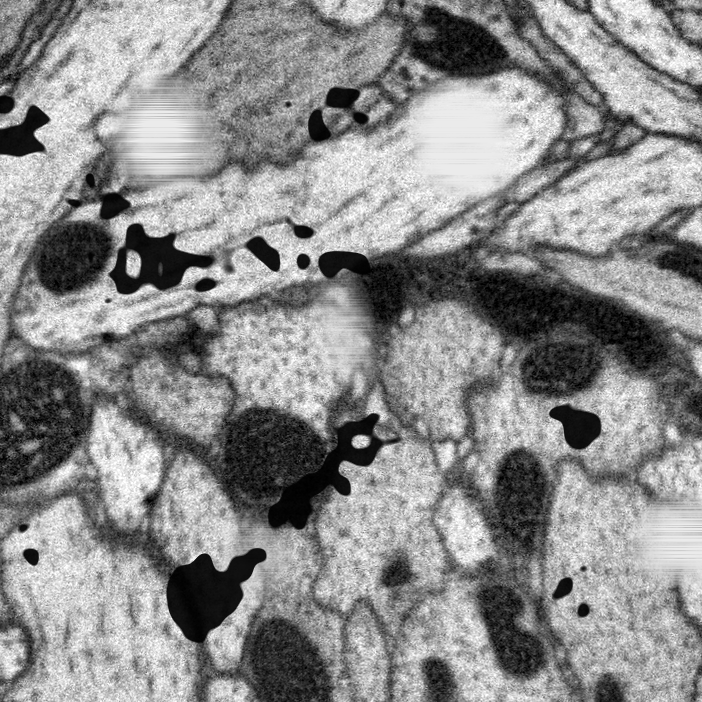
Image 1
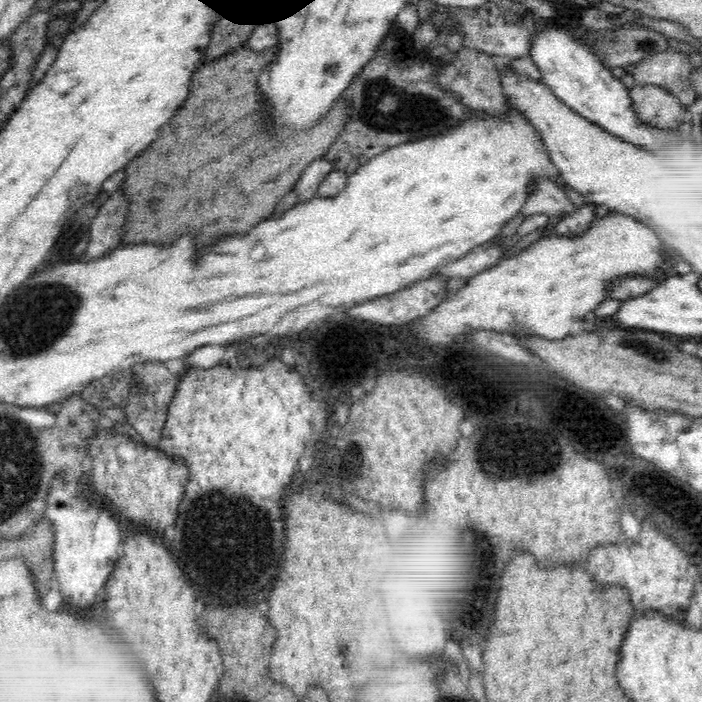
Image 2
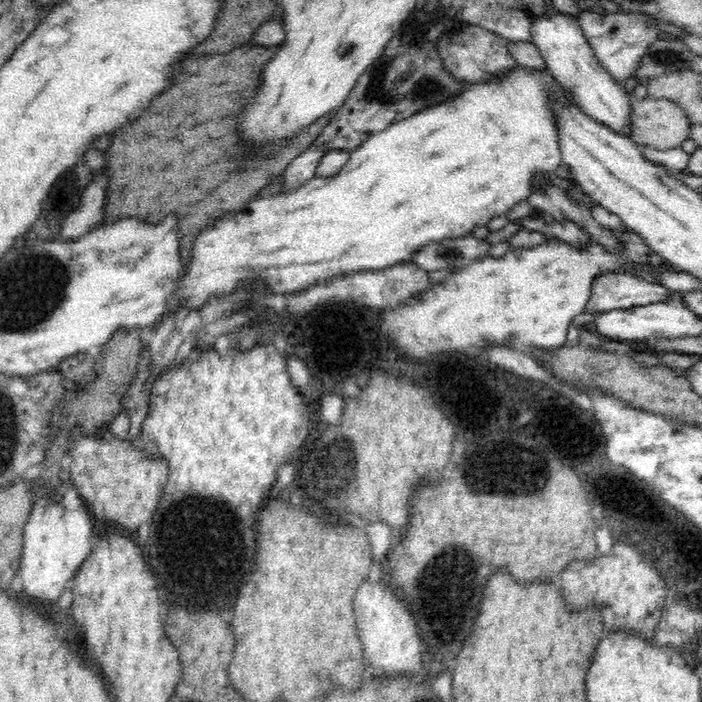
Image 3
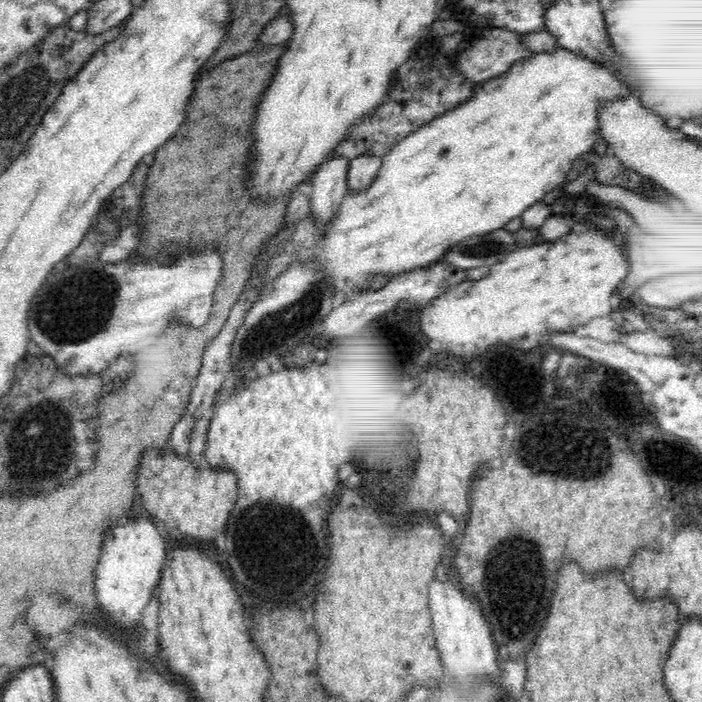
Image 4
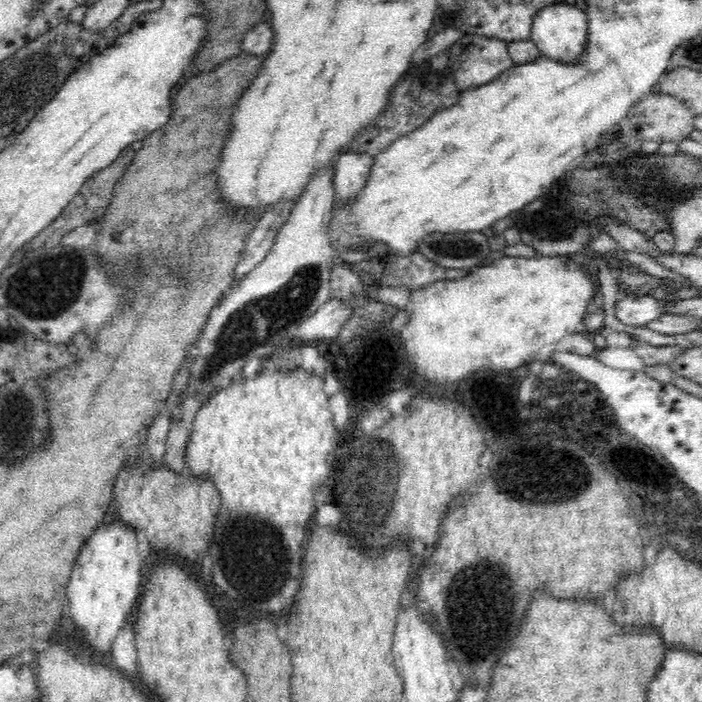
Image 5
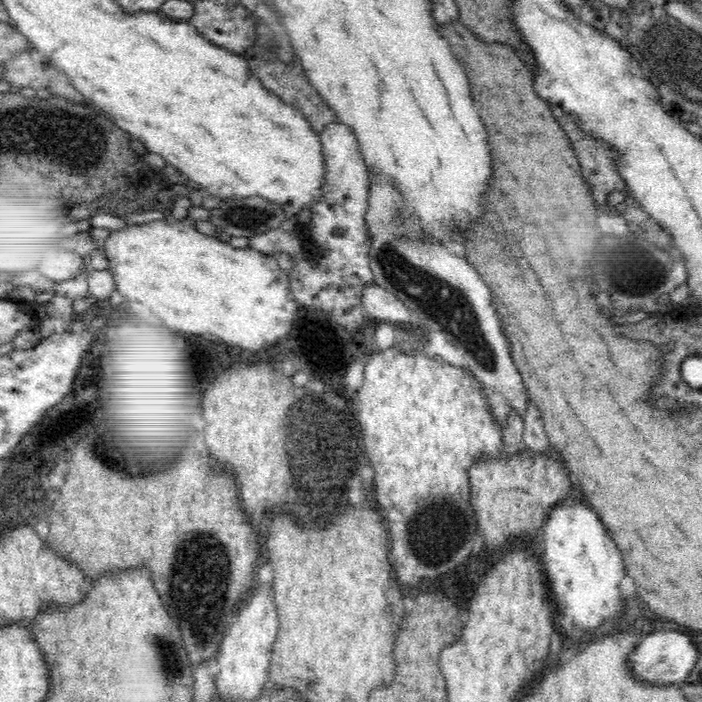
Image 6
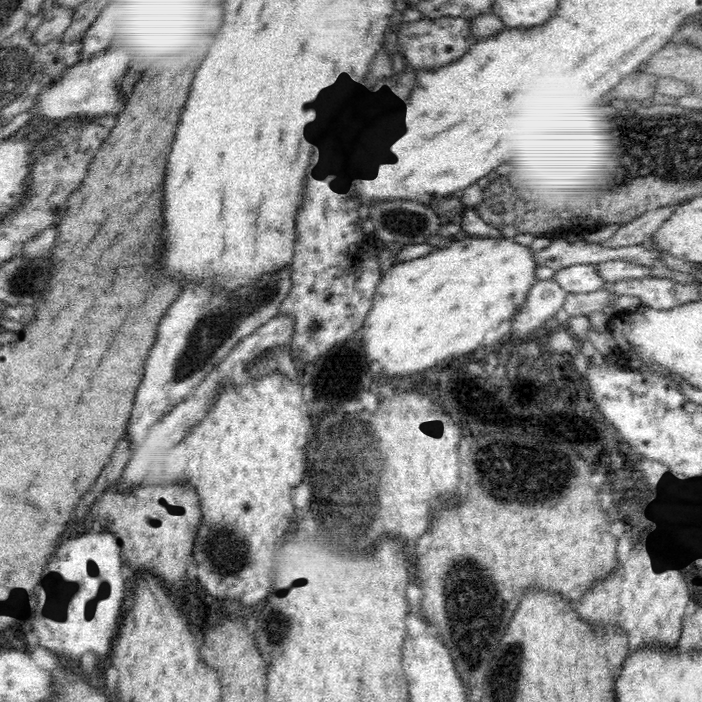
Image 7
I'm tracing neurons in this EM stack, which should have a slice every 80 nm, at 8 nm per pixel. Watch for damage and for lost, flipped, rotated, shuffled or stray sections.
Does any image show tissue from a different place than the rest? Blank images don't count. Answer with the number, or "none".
none

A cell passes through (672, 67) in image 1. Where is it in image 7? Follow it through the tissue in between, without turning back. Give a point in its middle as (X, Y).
(524, 1)

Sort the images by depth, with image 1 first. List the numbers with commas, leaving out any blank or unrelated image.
1, 2, 3, 4, 5, 6, 7

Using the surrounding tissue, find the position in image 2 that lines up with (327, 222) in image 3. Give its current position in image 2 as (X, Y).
(330, 252)

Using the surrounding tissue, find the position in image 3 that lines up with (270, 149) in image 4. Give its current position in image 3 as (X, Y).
(234, 147)

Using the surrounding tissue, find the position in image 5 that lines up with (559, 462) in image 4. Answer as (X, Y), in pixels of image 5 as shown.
(534, 475)

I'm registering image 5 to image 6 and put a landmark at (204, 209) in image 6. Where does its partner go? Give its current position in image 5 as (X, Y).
(483, 243)

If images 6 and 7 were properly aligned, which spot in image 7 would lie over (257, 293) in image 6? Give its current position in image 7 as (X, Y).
(404, 305)

